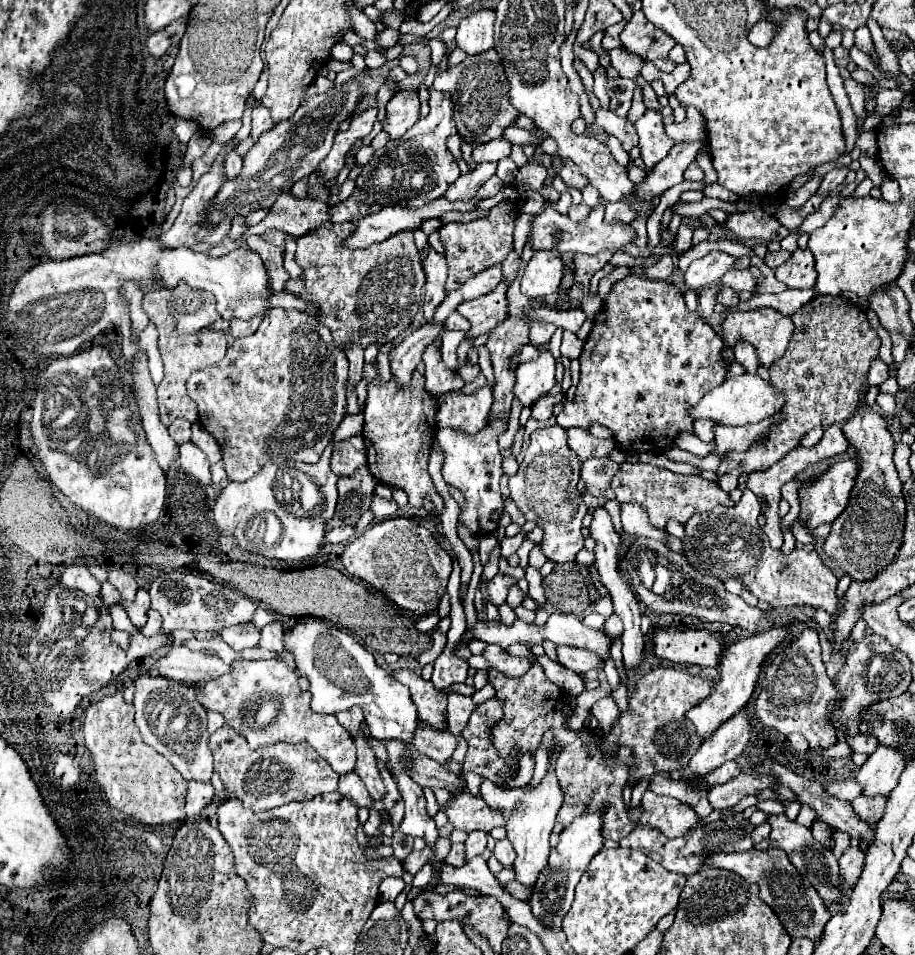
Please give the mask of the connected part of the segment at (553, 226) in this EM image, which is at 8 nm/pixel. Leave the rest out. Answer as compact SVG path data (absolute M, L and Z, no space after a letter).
M598 206L590 212L584 222L572 222L568 216L562 216L556 210L546 210L534 216L532 230L528 234L528 242L534 252L552 250L552 252L582 252L582 254L598 254L598 250L616 252L624 244L632 242L634 230L630 226L622 226L620 222L604 222L604 206Z

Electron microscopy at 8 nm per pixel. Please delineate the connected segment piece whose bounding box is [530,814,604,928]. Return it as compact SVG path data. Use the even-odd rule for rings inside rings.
M582 814L582 816L574 818L574 822L568 828L562 830L560 842L552 850L552 854L548 858L548 866L546 866L546 870L540 872L538 882L534 886L534 892L530 896L532 914L536 918L540 918L544 926L562 928L562 918L570 910L570 904L574 900L574 886L576 886L578 878L586 870L590 858L594 854L598 854L598 850L602 850L604 838L600 834L600 828L602 828L600 814Z

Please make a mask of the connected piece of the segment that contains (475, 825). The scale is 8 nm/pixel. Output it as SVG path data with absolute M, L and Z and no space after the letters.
M470 792L452 796L450 802L446 804L444 812L448 816L448 822L456 830L490 832L494 826L502 824L502 818L498 818L498 812L492 812L482 798L472 796Z

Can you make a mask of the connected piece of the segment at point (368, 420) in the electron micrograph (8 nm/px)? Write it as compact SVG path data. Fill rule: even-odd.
M414 370L412 374L412 382L404 388L398 388L396 382L392 380L386 386L380 386L378 380L372 376L372 386L368 388L368 400L366 400L366 408L364 408L364 442L366 442L366 452L368 452L368 468L372 472L372 476L388 486L396 486L402 488L408 498L410 504L416 508L424 508L424 502L430 500L432 502L432 512L428 512L434 518L440 518L440 514L444 512L444 498L438 494L432 476L428 474L428 456L430 456L430 448L434 442L434 434L436 434L436 422L434 422L434 414L436 414L436 400L434 396L430 396L424 390L424 376Z

